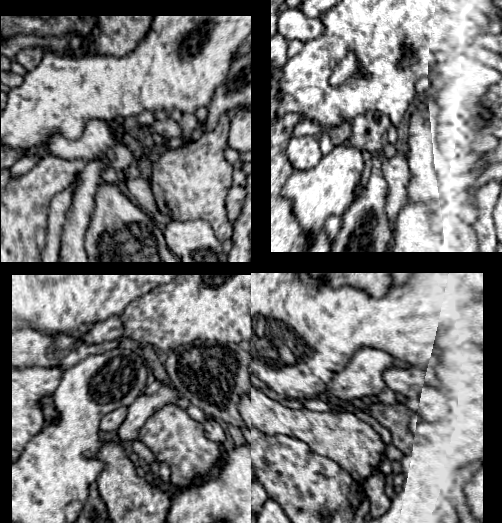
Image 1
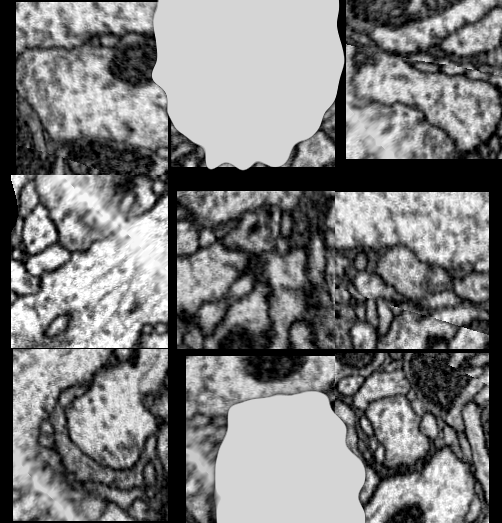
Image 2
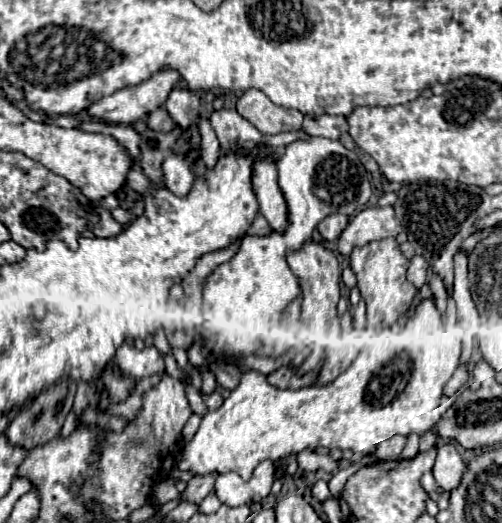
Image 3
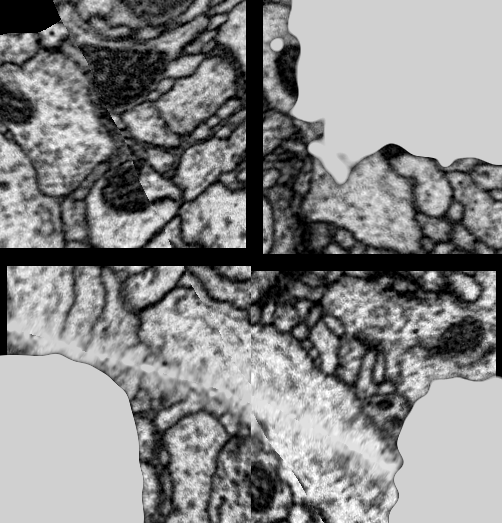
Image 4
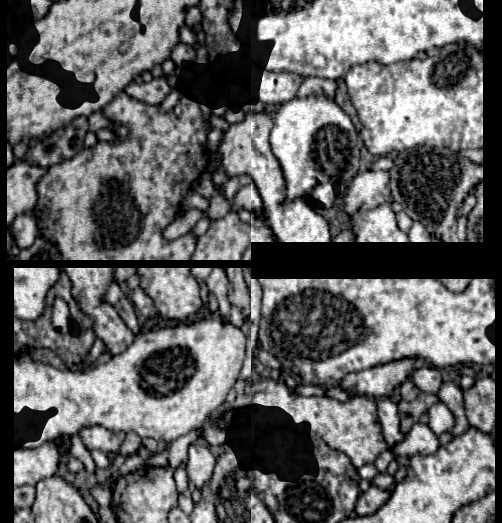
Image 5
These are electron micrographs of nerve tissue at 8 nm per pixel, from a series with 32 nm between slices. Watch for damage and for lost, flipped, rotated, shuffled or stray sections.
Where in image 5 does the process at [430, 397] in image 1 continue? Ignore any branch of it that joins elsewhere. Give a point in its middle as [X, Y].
[422, 441]

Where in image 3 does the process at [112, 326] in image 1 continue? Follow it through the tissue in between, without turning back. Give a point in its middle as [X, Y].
[330, 126]

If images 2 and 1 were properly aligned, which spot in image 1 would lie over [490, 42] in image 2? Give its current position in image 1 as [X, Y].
[373, 385]

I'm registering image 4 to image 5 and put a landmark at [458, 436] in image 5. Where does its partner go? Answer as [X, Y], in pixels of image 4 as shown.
[153, 347]

